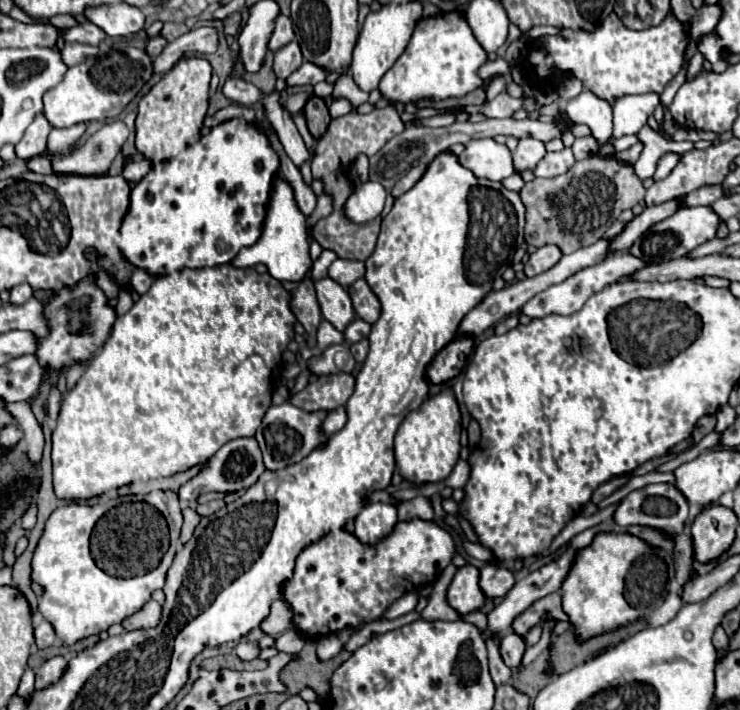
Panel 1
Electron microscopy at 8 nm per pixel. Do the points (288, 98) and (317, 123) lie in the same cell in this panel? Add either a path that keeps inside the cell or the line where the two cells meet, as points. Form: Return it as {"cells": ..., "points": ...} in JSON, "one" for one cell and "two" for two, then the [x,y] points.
{"cells":"two","points":[[302,112],[304,106],[307,105],[307,101],[309,101],[309,99],[311,99],[311,97],[314,96]]}

